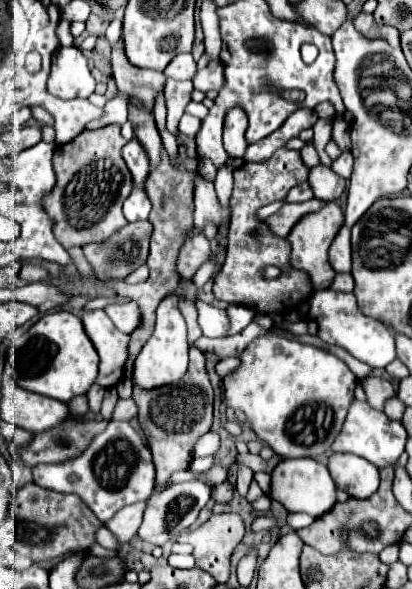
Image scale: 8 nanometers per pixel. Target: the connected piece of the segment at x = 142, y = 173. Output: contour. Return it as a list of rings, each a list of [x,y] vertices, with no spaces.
[[[131,139],[123,147],[123,159],[133,175],[133,185],[143,187],[143,183],[149,175],[149,159],[147,159],[147,153],[143,151],[143,147],[137,143],[137,139]]]

